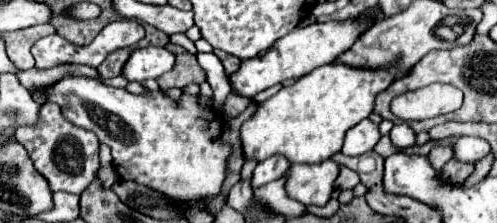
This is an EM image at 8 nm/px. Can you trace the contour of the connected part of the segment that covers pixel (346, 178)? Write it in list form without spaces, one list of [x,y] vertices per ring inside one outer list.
[[[344,166],[340,168],[340,176],[336,180],[336,188],[338,190],[352,190],[358,182],[360,182],[360,178],[358,178],[358,174],[354,170],[348,170]]]

